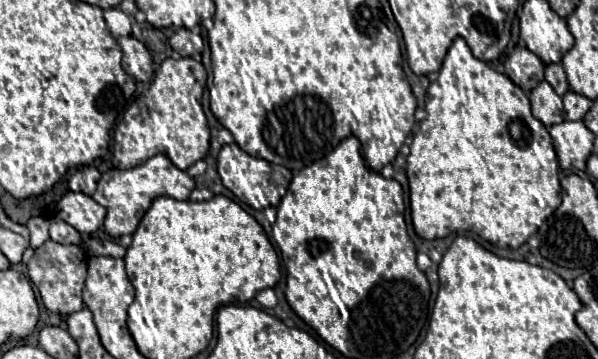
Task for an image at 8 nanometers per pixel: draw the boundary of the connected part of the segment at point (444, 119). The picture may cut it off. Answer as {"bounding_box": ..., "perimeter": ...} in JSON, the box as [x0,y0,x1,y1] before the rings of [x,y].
{"bounding_box":[406,38,562,248],"perimeter":[[[456,38],[454,44],[450,46],[446,58],[444,58],[438,80],[432,82],[430,88],[428,88],[426,114],[428,114],[426,120],[420,122],[420,128],[412,138],[408,166],[406,166],[406,174],[408,174],[408,180],[410,180],[410,210],[412,210],[412,222],[414,222],[416,234],[424,240],[434,240],[434,238],[444,238],[450,232],[464,230],[464,232],[478,234],[480,238],[488,240],[490,244],[494,244],[498,248],[518,248],[518,246],[522,246],[542,226],[542,222],[560,206],[560,196],[562,196],[559,165],[557,156],[554,154],[554,148],[552,148],[550,134],[548,134],[546,126],[532,116],[528,96],[508,76],[494,72],[486,62],[474,58],[470,48],[466,46],[466,42],[462,38]]]}

